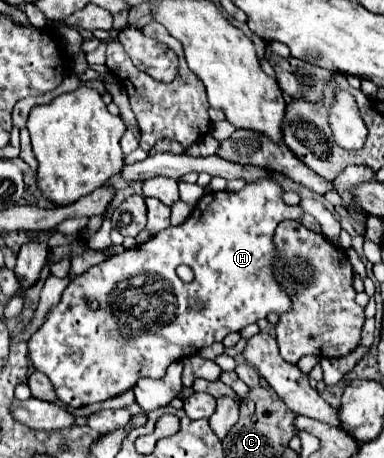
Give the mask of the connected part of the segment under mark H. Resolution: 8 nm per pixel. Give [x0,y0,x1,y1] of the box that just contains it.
[28,179,322,407]

